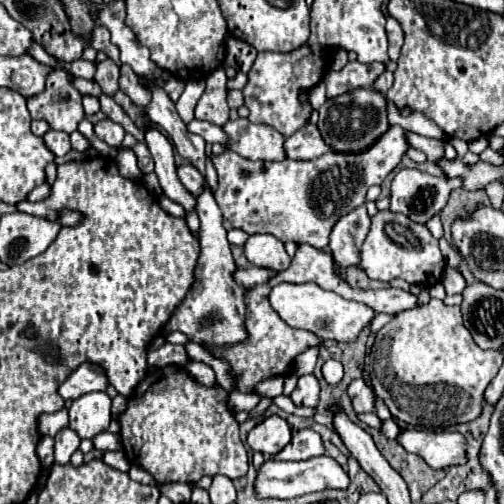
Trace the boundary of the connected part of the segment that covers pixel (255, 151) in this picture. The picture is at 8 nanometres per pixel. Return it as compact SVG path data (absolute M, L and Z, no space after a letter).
M248 119L228 121L224 131L230 135L228 147L238 155L250 161L284 161L284 141L286 137L280 135L274 127L268 125L254 125Z

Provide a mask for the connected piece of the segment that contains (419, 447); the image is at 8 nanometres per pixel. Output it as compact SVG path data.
M406 429L398 443L420 455L432 469L448 469L452 465L464 465L466 457L466 437L458 431L418 431Z

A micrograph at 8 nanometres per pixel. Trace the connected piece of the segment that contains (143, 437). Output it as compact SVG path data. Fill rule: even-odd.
M166 365L166 367L156 367L152 369L136 387L136 393L128 397L128 403L126 403L126 409L116 417L118 423L120 423L120 439L122 439L122 449L126 453L126 459L130 461L130 465L138 465L142 469L146 469L154 479L156 483L176 483L176 481L182 481L182 483L196 483L198 479L202 479L204 475L224 475L228 479L240 479L242 473L248 471L248 455L246 455L246 449L240 441L240 435L238 435L238 421L234 417L234 411L230 409L228 405L228 393L216 383L212 387L208 385L202 385L198 383L184 367L178 367L178 365Z

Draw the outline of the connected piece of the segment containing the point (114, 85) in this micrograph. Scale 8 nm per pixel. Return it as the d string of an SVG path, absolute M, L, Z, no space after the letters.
M106 59L102 63L98 63L96 67L96 75L94 79L100 83L102 91L106 95L112 95L114 91L118 91L118 79L120 79L120 69L112 59Z

